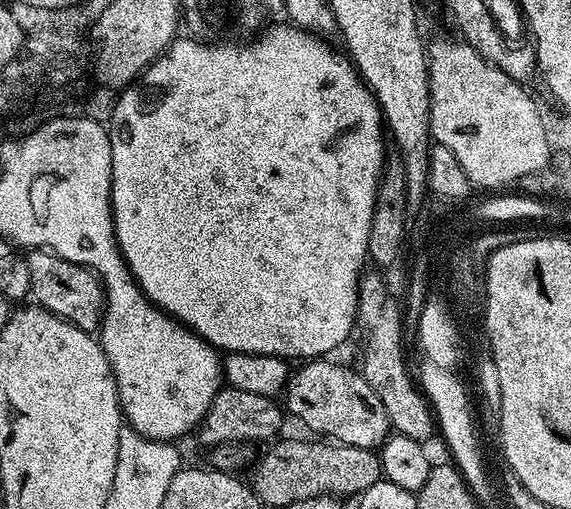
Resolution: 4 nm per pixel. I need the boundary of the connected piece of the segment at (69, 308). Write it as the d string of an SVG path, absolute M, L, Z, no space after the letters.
M46 249L28 250L25 258L29 265L30 298L38 306L61 317L66 323L72 323L77 329L92 333L98 332L99 324L103 322L103 282L88 267L82 267L73 261L65 261L65 257L57 257Z

